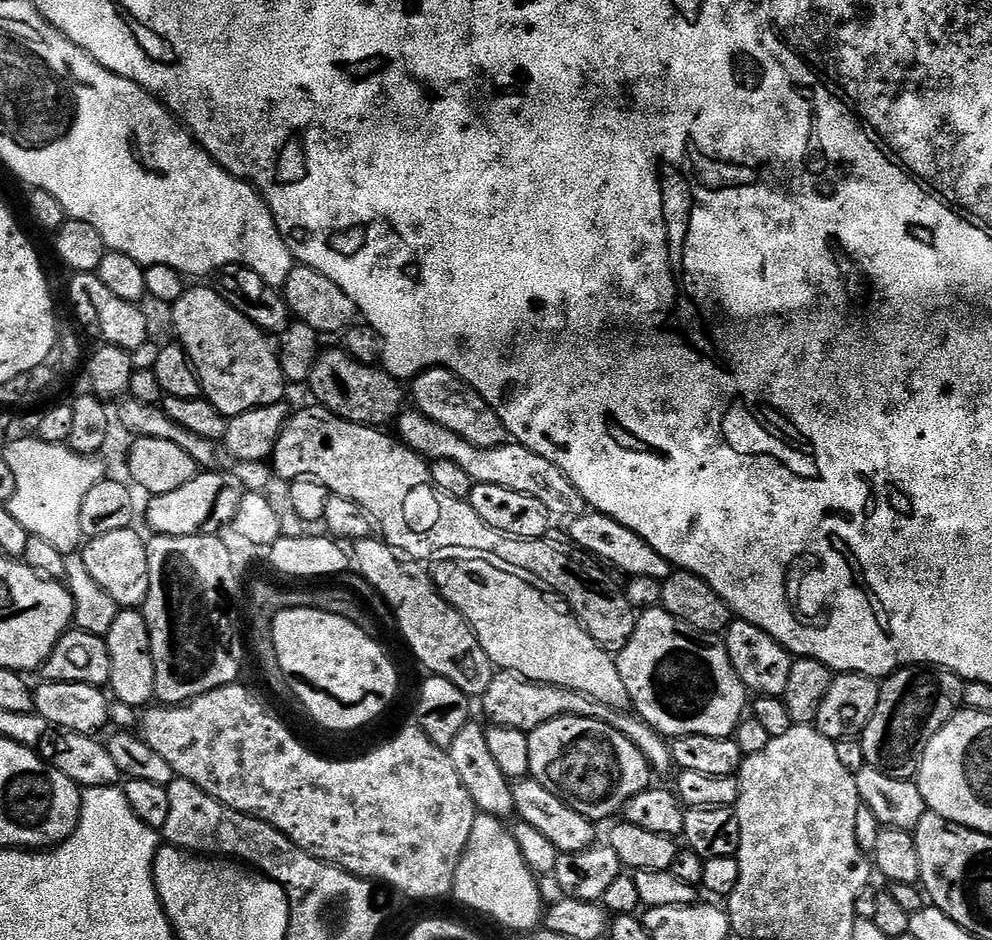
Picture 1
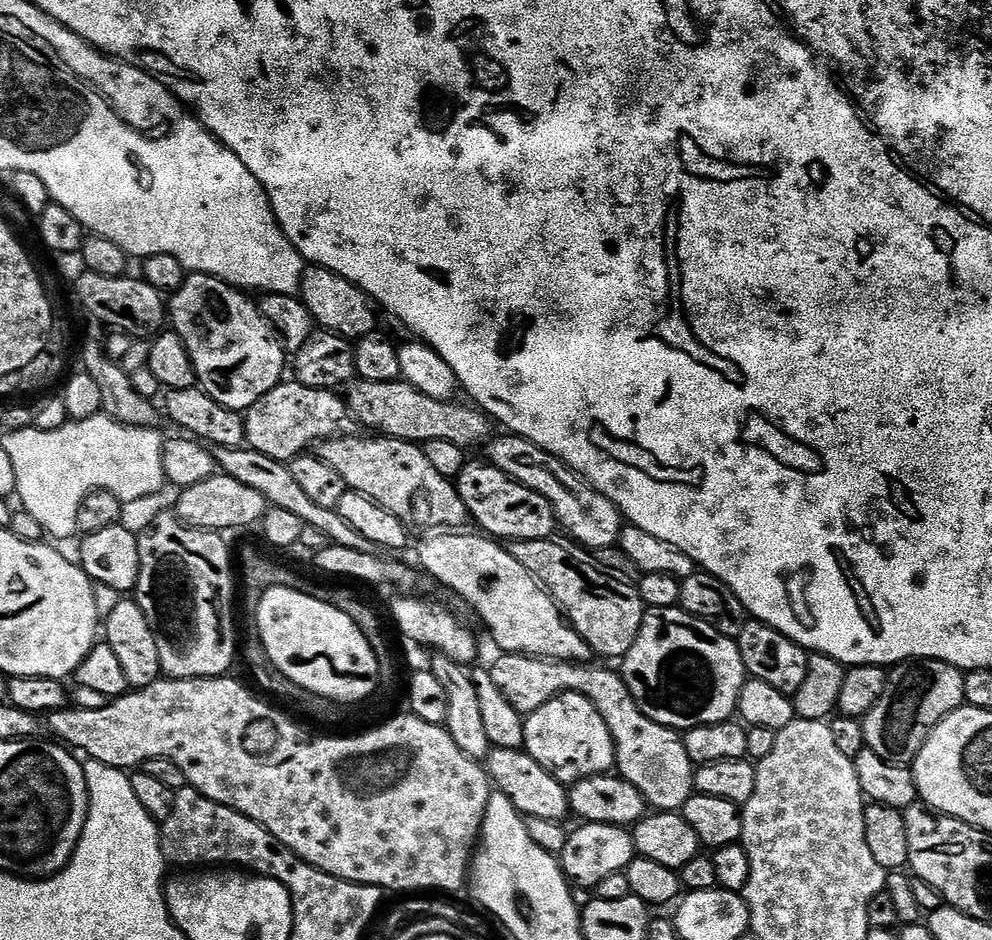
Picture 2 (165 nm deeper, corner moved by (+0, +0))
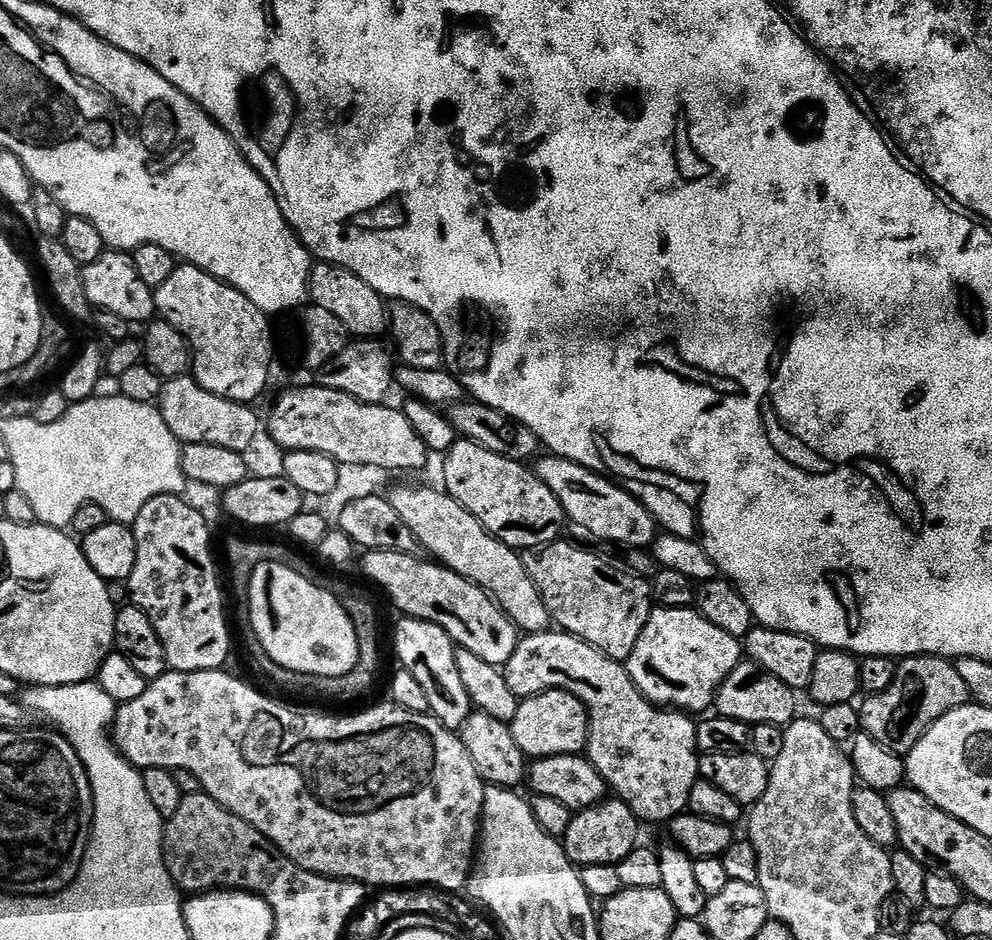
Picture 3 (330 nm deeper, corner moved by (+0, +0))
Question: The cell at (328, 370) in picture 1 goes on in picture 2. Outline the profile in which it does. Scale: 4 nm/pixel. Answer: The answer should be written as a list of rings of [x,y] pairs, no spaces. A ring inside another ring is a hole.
[[[403,378],[386,382],[357,379],[347,385],[347,392],[348,410],[357,425],[364,427],[365,424],[369,433],[388,436],[392,440],[405,440],[421,446],[426,442],[454,442],[454,446],[471,450],[479,444],[480,447],[487,445],[494,435],[494,421],[487,412],[467,403],[430,398]]]

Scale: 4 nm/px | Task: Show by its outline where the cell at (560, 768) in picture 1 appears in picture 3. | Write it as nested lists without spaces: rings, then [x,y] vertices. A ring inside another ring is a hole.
[[[550,690],[537,696],[523,697],[510,727],[514,742],[518,742],[528,758],[574,756],[583,753],[588,746],[588,708],[566,690]]]

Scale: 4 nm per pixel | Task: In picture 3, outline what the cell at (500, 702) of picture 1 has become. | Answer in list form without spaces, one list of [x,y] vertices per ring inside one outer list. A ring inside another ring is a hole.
[[[563,630],[532,632],[517,639],[514,654],[502,666],[506,683],[518,697],[537,696],[550,690],[566,690],[574,694],[588,708],[589,762],[602,774],[609,789],[641,822],[667,825],[675,816],[688,811],[690,790],[694,790],[700,779],[701,753],[696,746],[697,721],[689,713],[661,708],[651,704],[640,693],[630,678],[627,667],[619,660],[612,660],[582,638],[572,636]]]

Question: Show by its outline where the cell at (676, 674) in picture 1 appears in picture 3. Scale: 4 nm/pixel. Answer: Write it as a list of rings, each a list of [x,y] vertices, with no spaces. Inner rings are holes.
[[[653,607],[642,634],[638,634],[638,642],[626,661],[626,667],[634,686],[638,686],[651,704],[697,714],[715,705],[720,687],[740,663],[741,641],[706,622],[695,607]]]

